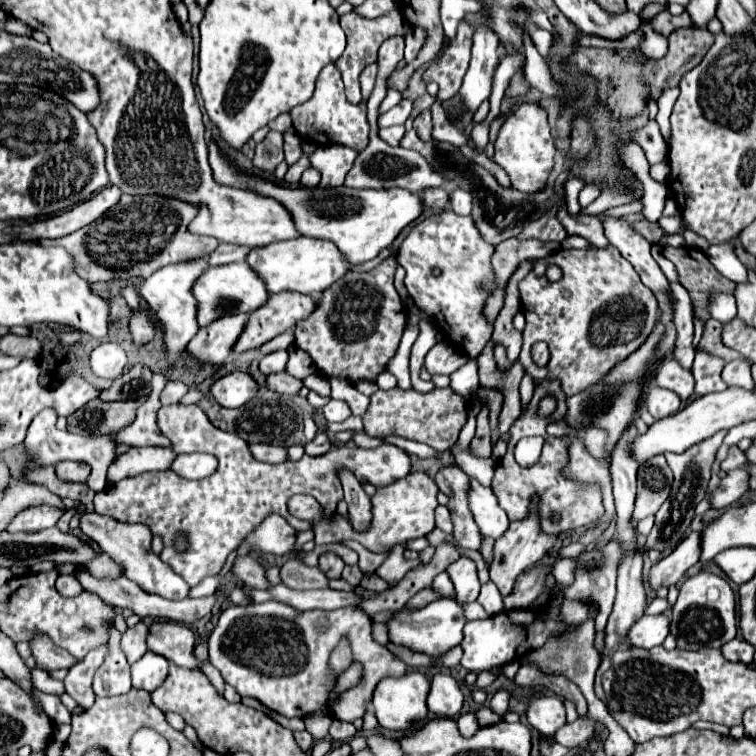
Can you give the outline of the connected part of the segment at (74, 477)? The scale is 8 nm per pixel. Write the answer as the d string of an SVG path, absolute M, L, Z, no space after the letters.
M59 462L57 464L57 476L65 482L87 482L91 472L91 466L83 464L83 462Z

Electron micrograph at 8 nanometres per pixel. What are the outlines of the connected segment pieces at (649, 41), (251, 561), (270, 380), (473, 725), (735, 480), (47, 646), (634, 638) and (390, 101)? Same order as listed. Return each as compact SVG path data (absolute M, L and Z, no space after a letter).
M645 26L645 40L641 42L641 50L651 56L651 58L659 58L665 56L667 50L667 38L663 38L661 34L653 32L649 26Z
M239 556L239 558L235 558L233 574L239 580L243 580L245 586L253 586L253 588L261 588L261 590L269 588L267 580L265 580L265 568L253 556Z
M275 373L267 377L267 384L271 390L277 390L281 394L297 394L303 386L303 381L291 375Z
M469 712L469 714L459 716L459 718L457 718L457 728L459 728L459 732L461 732L463 736L475 734L475 730L479 730L479 724L477 724L477 720L475 720L475 714Z
M747 468L731 470L725 478L721 478L719 488L713 492L711 504L713 508L727 508L729 504L737 502L749 490L749 474Z
M37 636L31 642L31 650L37 660L37 666L43 670L61 670L61 668L69 670L71 666L75 666L79 662L77 658L71 658L71 654L67 654L67 650L55 646L45 636Z
M655 614L655 616L643 616L631 630L629 630L629 642L639 648L653 648L661 646L663 640L669 634L669 618L667 614Z
M387 86L387 96L383 98L383 102L381 102L381 106L379 106L379 114L385 114L387 110L391 110L395 104L401 102L401 98L403 98L403 96L401 96L395 88Z

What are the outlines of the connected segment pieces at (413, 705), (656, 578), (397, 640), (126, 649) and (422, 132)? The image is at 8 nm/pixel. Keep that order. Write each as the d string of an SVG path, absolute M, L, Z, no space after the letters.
M407 672L403 678L383 678L375 692L373 692L373 708L379 720L379 726L391 732L407 732L417 722L427 718L427 694L429 694L429 680L419 672Z
M691 532L679 546L665 558L661 558L649 572L649 584L653 590L659 586L671 586L679 582L679 578L689 570L693 564L699 562L699 534Z
M435 600L423 608L401 608L385 624L389 630L389 640L393 644L405 646L411 652L421 652L431 656L433 660L439 660L455 644L461 644L465 622L467 620L463 616L463 610L455 600Z
M137 622L133 628L127 628L123 632L119 646L121 646L123 654L127 656L129 664L137 662L147 652L145 638L147 638L147 624L145 622Z
M425 110L414 120L413 128L424 142L432 140L431 132L433 128L432 114L430 110Z

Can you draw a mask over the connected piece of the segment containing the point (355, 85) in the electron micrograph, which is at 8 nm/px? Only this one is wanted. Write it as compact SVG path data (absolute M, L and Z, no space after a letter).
M395 8L391 10L389 14L383 14L379 18L363 18L355 12L349 12L349 14L343 14L341 16L341 28L345 30L347 34L347 48L345 52L341 54L341 58L335 62L335 66L339 68L341 76L343 76L343 82L345 82L345 94L347 94L347 100L351 104L359 104L361 102L361 86L359 86L359 74L363 72L365 66L369 66L371 62L377 60L377 50L381 46L381 42L389 36L403 36L407 32L407 20L403 18L403 14Z

